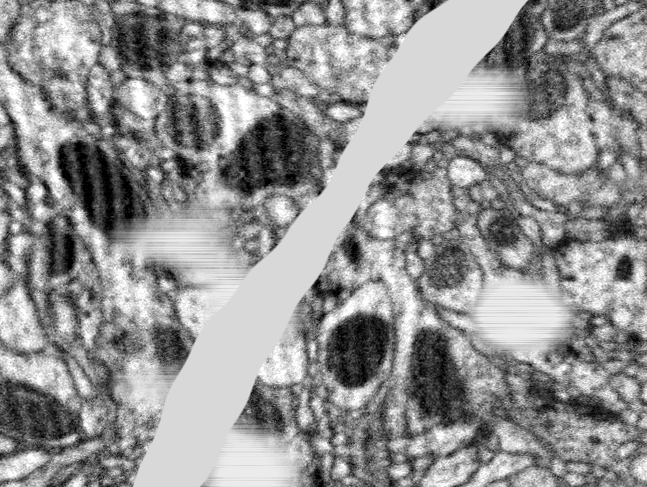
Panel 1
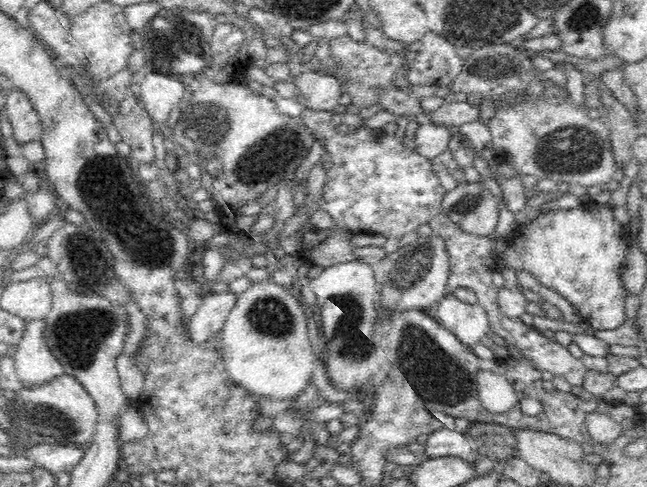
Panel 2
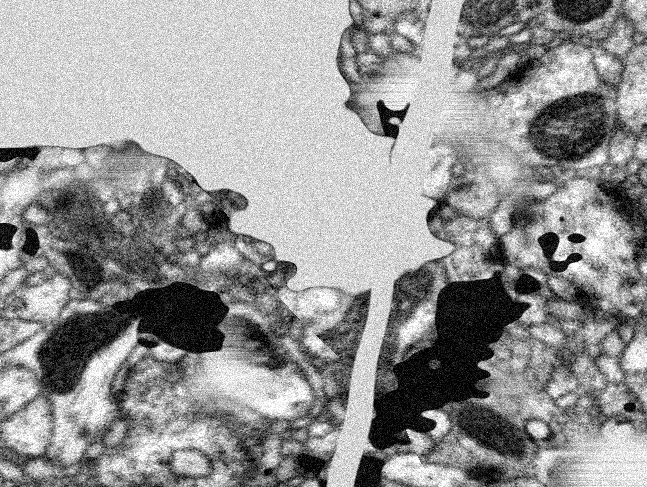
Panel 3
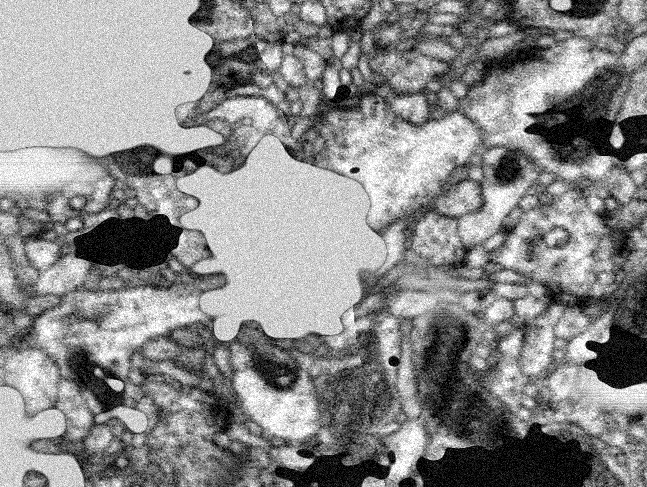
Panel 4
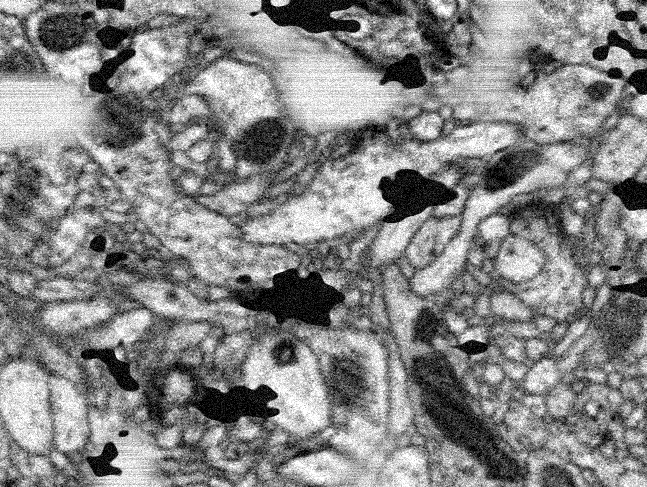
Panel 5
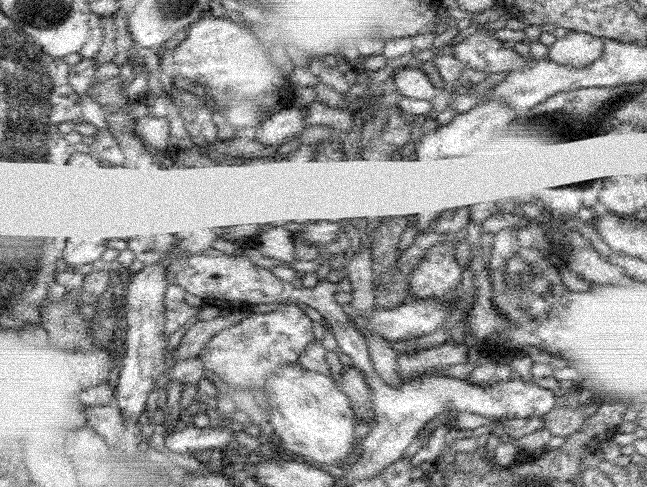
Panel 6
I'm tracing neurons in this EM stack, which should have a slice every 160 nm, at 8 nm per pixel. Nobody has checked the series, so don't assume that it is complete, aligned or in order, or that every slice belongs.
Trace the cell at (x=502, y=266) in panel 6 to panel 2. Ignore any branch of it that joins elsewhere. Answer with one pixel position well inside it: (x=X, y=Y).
(x=581, y=255)

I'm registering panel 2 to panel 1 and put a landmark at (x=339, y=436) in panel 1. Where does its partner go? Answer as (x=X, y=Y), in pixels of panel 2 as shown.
(x=344, y=434)

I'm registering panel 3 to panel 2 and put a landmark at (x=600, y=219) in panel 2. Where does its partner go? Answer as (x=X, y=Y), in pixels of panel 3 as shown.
(x=607, y=200)

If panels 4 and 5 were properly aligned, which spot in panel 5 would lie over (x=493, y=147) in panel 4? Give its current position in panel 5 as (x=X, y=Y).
(x=499, y=157)

